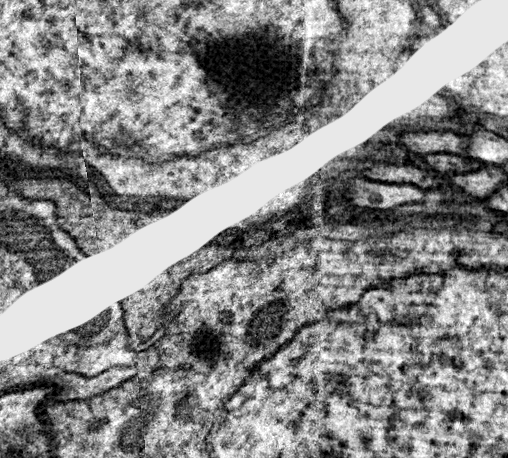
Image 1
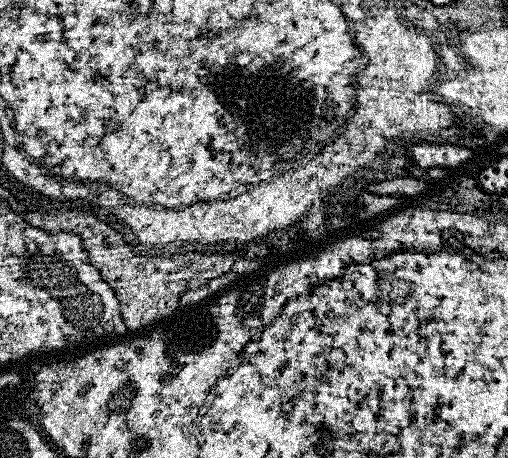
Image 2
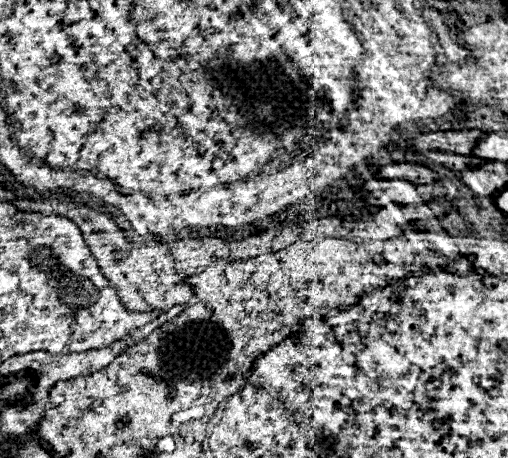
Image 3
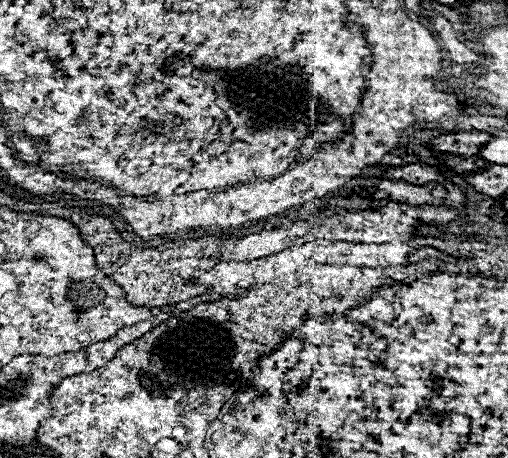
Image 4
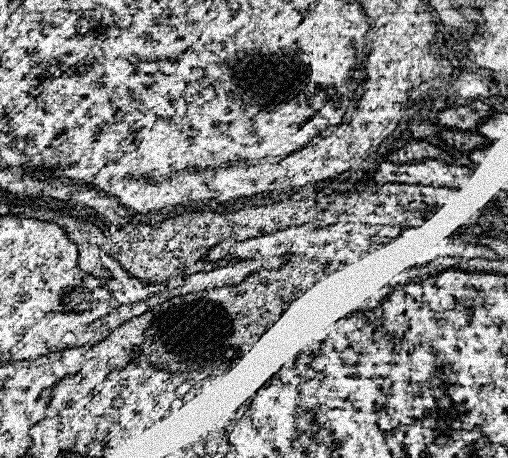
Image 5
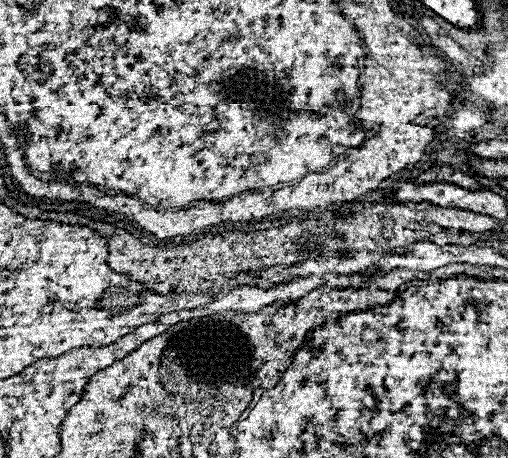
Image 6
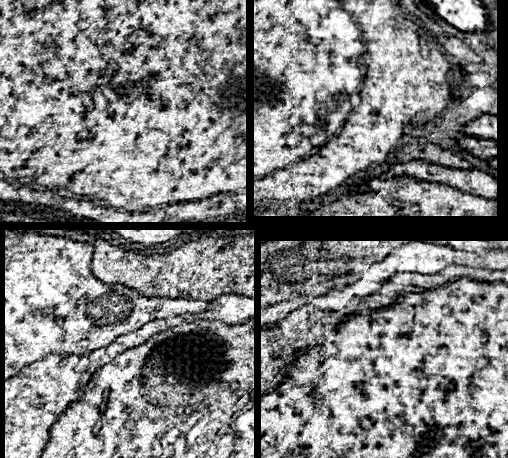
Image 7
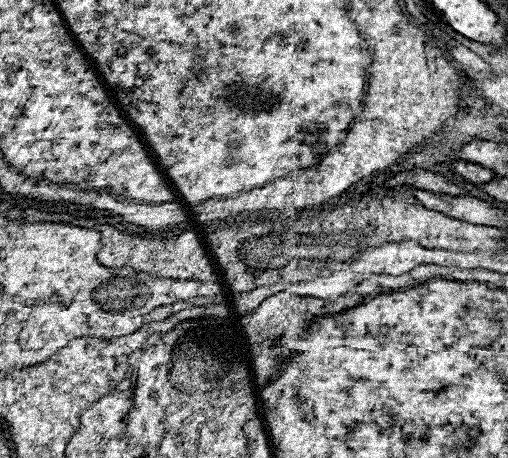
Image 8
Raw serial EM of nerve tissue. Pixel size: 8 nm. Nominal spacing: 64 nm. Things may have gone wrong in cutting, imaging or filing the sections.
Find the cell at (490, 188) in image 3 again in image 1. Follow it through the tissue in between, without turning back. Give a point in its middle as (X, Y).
(484, 182)

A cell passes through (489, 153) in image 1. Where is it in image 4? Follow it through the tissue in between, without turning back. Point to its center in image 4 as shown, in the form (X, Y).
(501, 152)

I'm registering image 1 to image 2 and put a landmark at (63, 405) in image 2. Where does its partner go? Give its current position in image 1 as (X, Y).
(76, 437)

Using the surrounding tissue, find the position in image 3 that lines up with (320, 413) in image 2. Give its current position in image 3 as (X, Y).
(324, 423)

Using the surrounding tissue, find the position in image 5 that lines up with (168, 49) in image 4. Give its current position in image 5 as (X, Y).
(157, 53)

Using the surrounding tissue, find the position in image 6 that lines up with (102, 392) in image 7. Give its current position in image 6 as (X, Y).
(121, 383)

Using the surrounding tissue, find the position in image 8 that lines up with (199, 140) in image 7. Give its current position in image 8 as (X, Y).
(191, 145)

